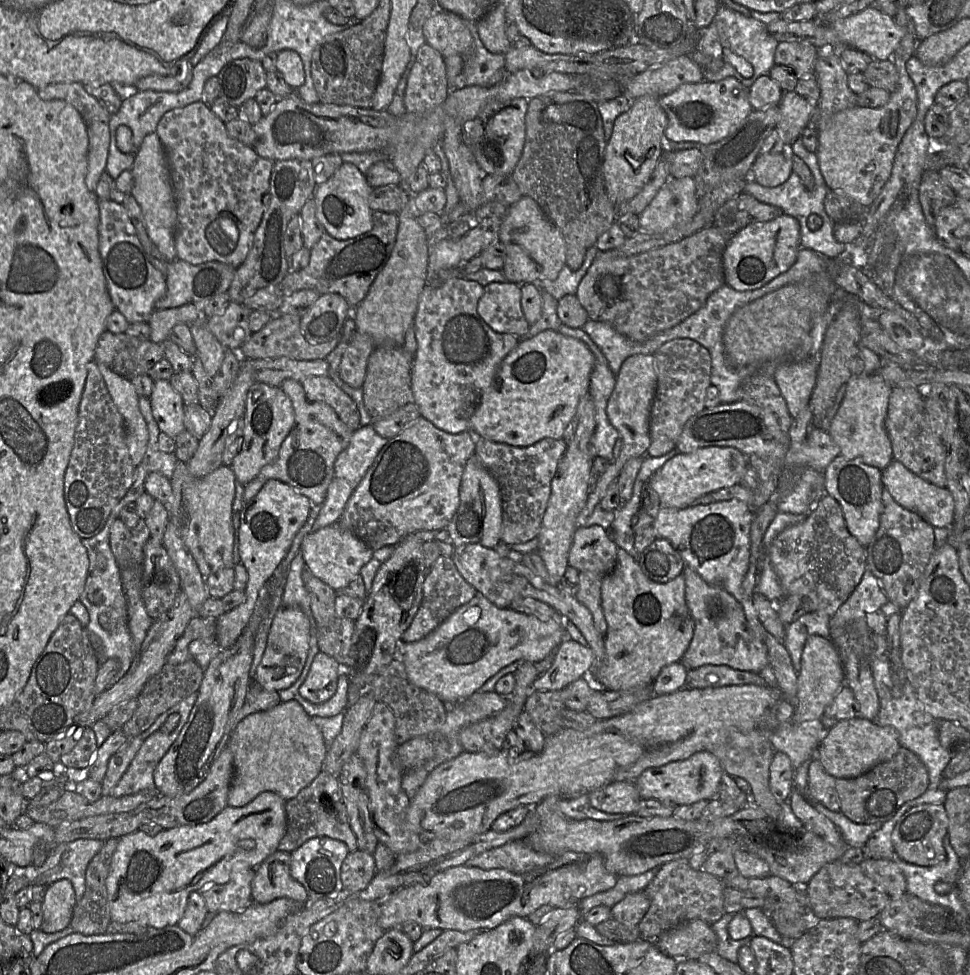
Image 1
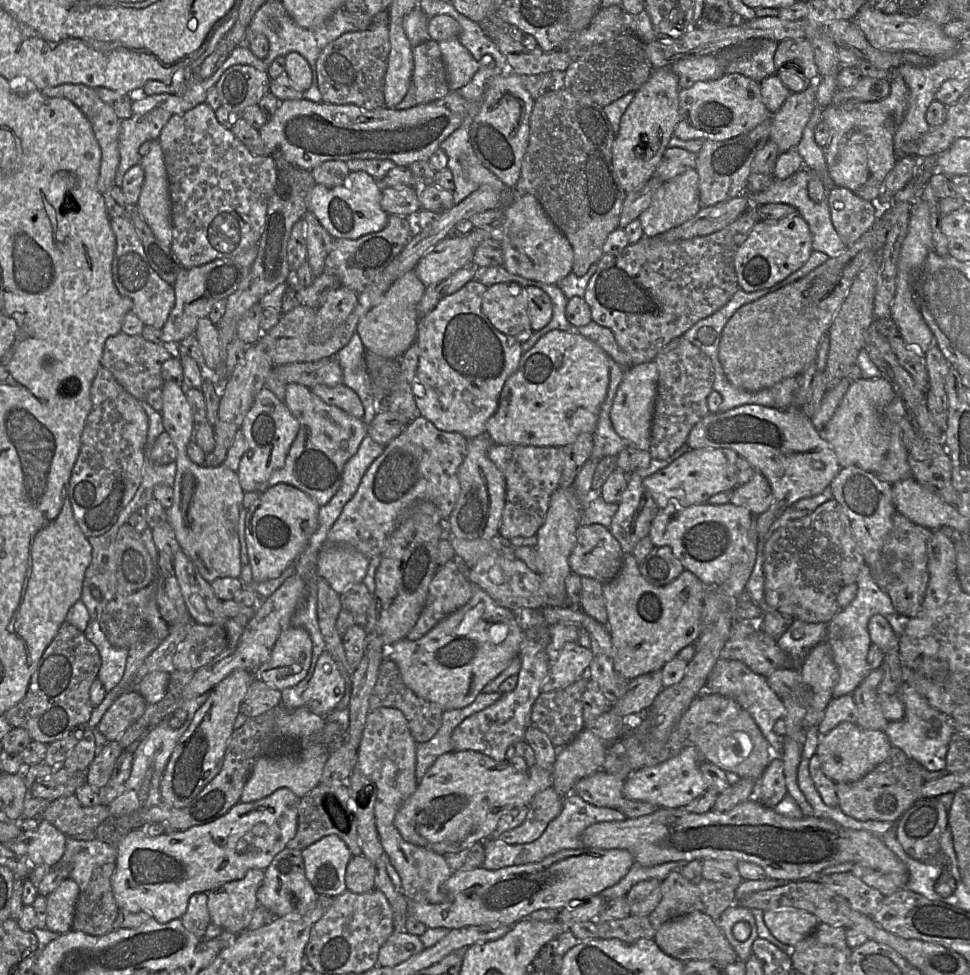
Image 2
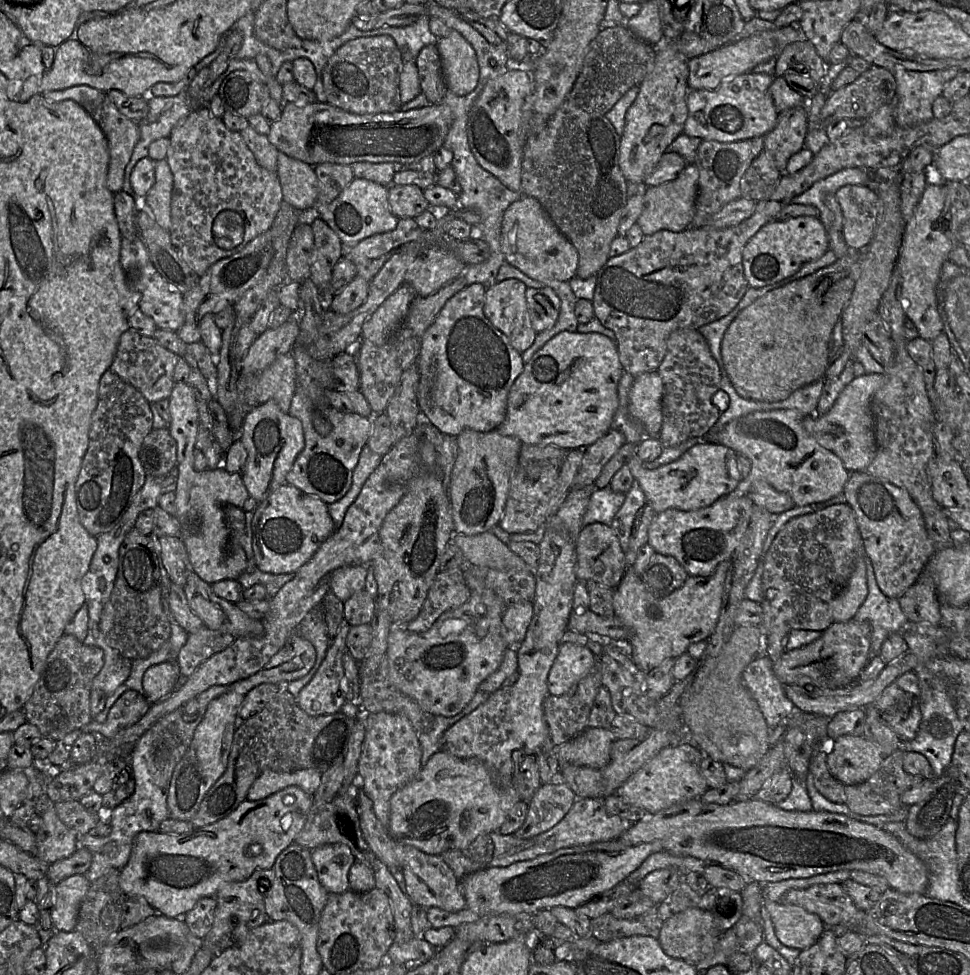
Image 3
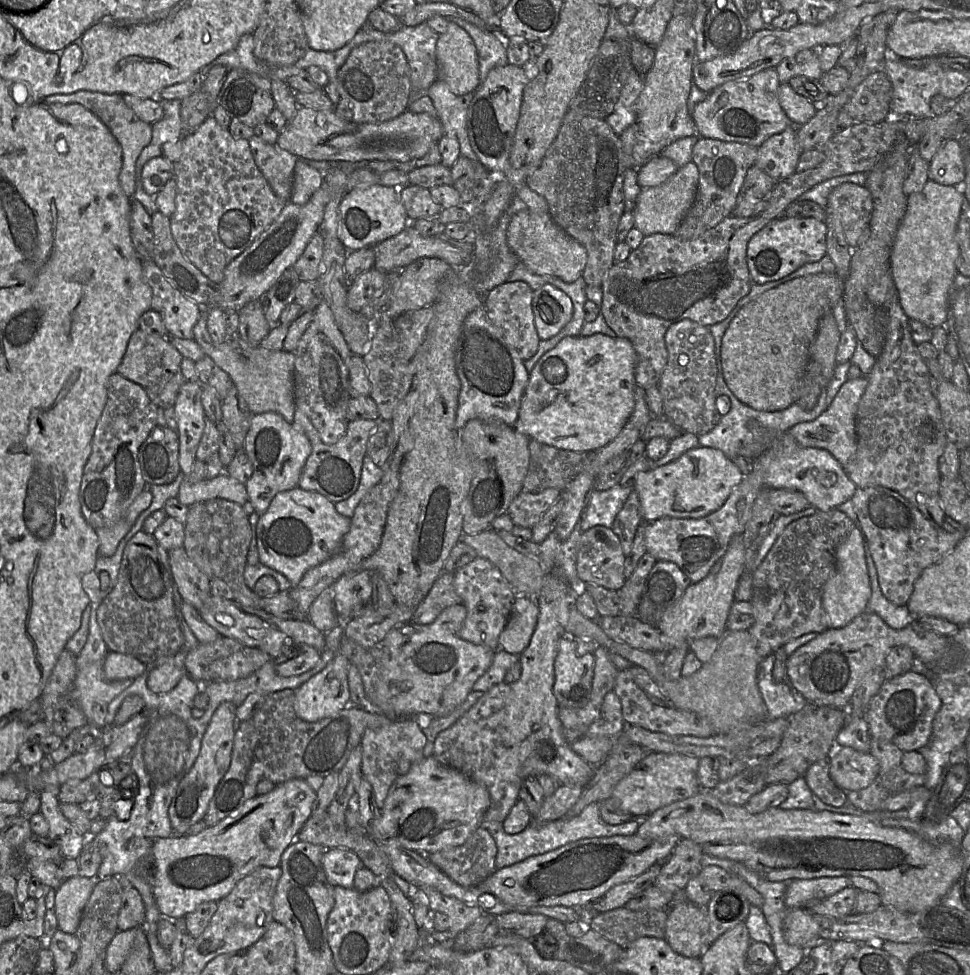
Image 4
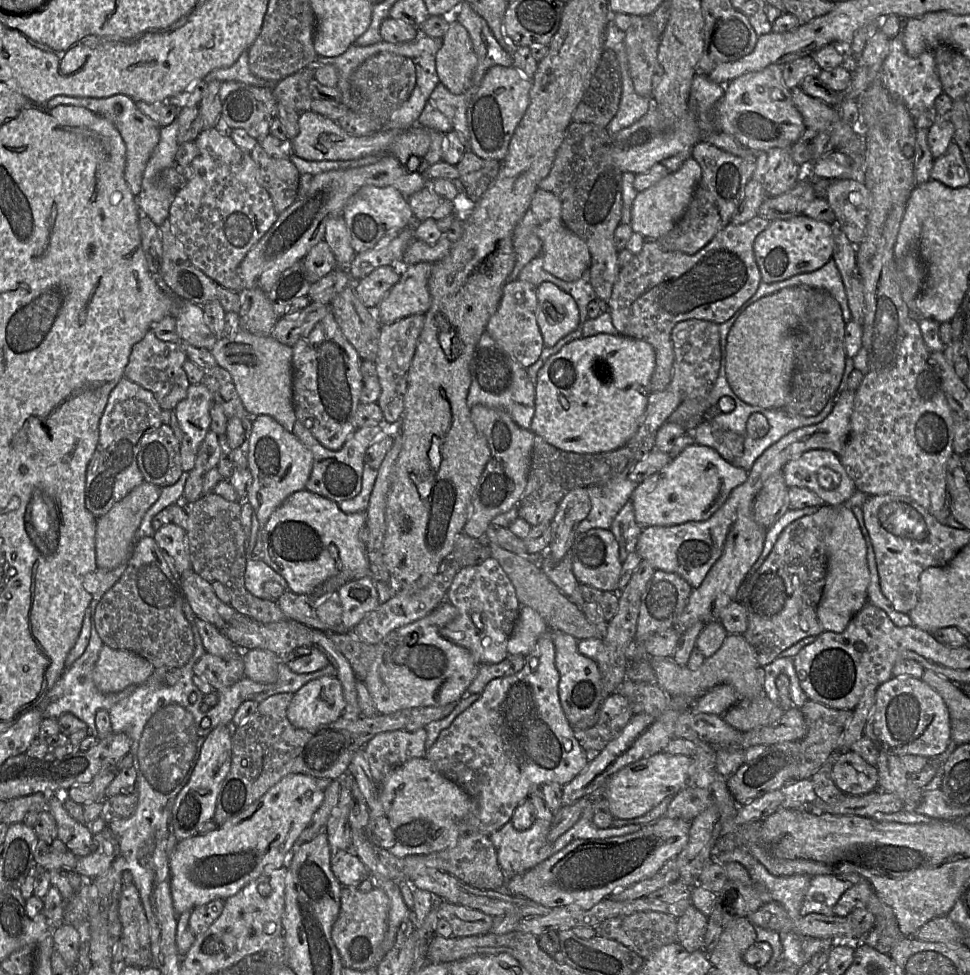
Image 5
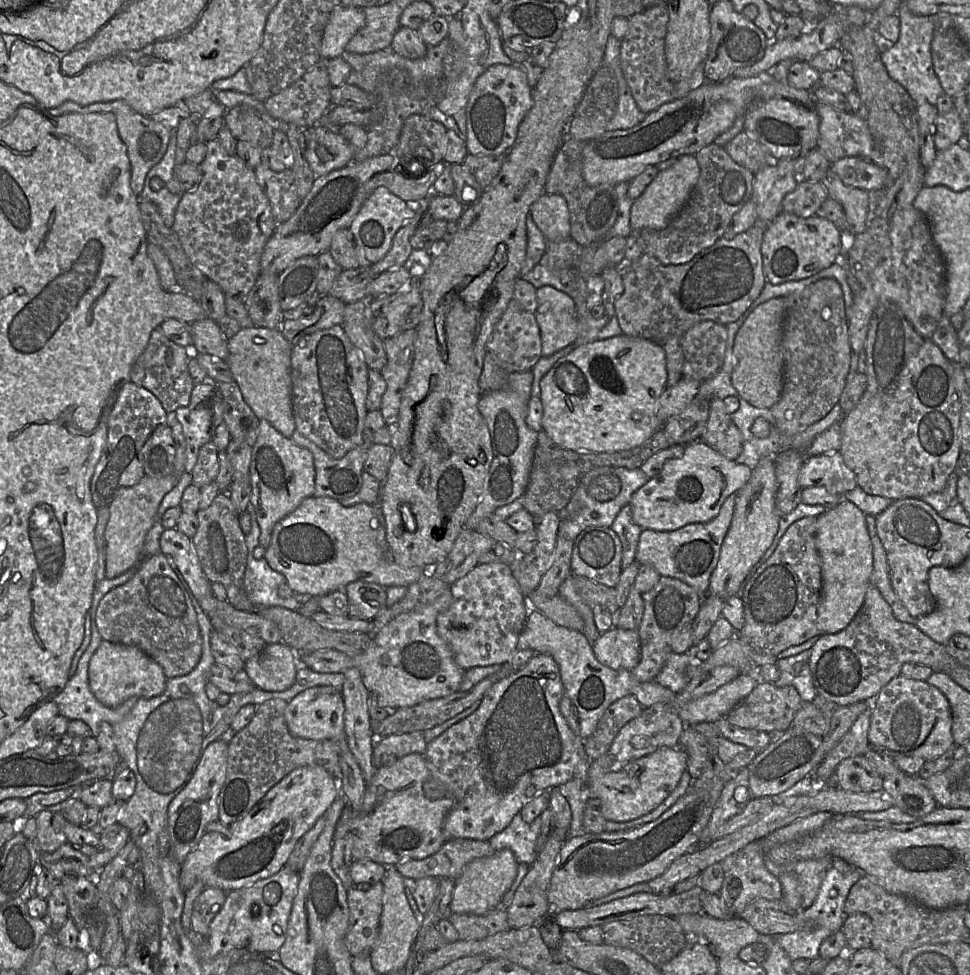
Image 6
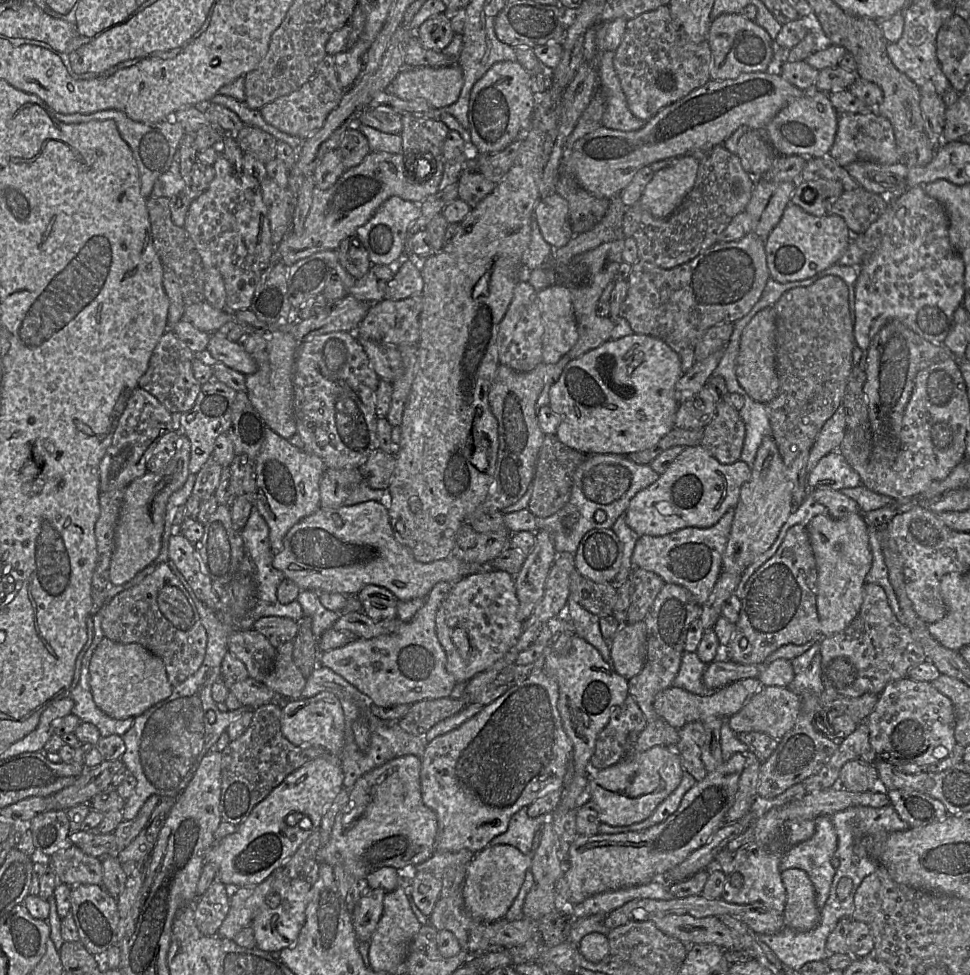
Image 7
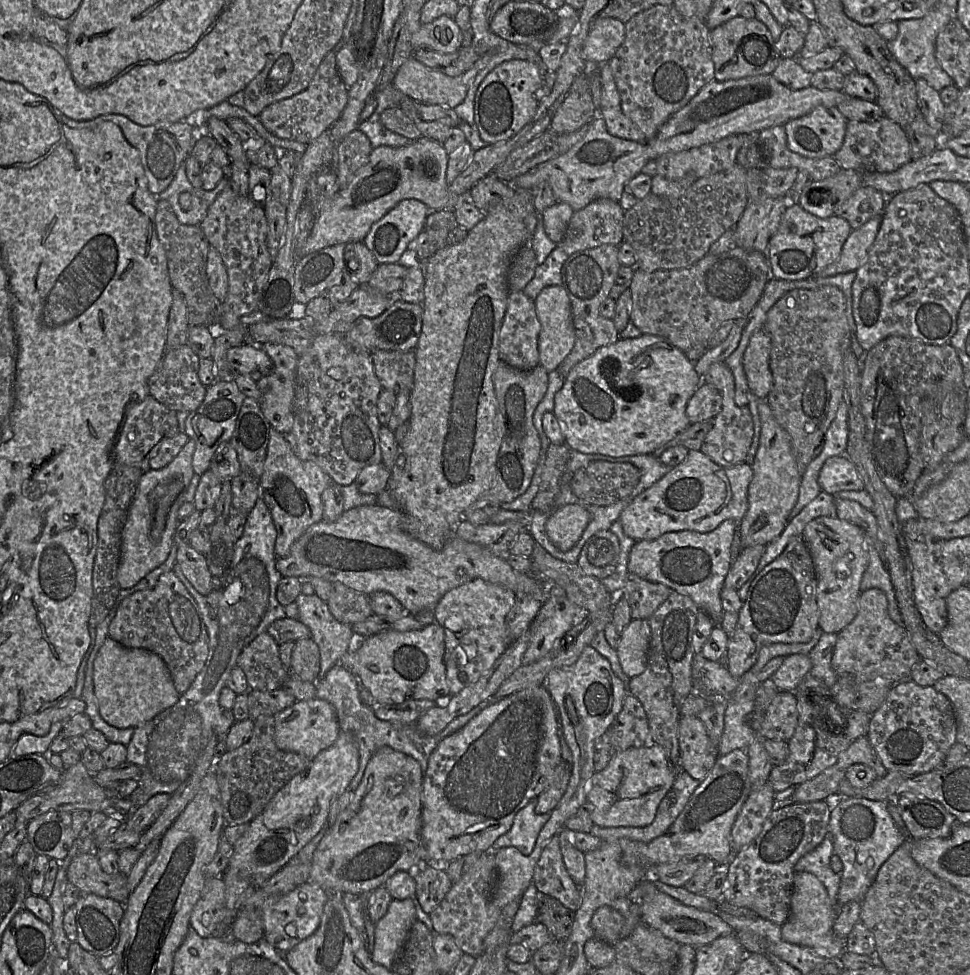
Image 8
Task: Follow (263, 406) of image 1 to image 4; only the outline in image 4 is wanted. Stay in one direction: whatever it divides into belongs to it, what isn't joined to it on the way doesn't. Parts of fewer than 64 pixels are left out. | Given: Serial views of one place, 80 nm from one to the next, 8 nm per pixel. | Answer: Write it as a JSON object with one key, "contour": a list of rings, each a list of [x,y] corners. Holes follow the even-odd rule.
{"contour":[[[264,412],[252,416],[244,450],[253,466],[252,476],[245,484],[248,500],[261,515],[279,492],[298,487],[302,470],[311,454],[311,445],[306,435],[281,415]]]}

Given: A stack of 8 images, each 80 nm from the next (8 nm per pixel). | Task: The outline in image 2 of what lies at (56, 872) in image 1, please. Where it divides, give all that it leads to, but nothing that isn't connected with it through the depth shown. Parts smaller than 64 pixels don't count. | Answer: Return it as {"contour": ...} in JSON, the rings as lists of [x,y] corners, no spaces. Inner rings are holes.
{"contour":[[[72,837],[67,838],[65,852],[56,866],[70,865],[69,878],[73,879],[83,892],[89,885],[92,873],[98,866],[116,863],[116,846],[94,840],[78,840]]]}

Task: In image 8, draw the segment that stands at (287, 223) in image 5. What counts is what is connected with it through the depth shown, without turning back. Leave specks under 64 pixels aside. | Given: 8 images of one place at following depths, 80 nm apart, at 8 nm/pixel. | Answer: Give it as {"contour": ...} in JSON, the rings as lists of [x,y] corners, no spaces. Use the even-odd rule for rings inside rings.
{"contour":[[[425,137],[401,147],[380,146],[373,148],[368,163],[357,171],[345,188],[340,189],[332,198],[323,198],[320,192],[320,202],[316,202],[314,206],[314,224],[301,248],[301,257],[340,243],[363,242],[373,224],[402,200],[421,201],[432,211],[454,210],[464,201],[470,201],[469,192],[457,195],[449,191],[449,185],[446,182],[448,160],[449,155],[443,144]]]}

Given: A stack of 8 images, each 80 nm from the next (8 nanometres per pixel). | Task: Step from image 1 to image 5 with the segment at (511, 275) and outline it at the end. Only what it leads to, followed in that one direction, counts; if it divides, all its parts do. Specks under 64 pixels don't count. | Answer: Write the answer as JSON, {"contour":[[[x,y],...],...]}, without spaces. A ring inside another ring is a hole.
{"contour":[[[561,220],[539,223],[536,234],[542,244],[543,268],[551,275],[571,282],[589,269],[591,255],[586,243]]]}

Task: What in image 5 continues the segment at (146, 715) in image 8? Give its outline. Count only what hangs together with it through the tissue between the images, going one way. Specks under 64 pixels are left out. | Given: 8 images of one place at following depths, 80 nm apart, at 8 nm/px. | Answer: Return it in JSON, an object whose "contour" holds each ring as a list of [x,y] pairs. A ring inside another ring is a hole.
{"contour":[[[104,644],[94,667],[93,680],[101,692],[115,693],[146,682],[154,670],[147,659]]]}

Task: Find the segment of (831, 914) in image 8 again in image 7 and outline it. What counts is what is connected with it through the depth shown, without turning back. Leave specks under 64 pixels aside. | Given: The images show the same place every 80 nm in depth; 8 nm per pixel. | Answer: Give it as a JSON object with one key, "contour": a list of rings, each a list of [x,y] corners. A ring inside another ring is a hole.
{"contour":[[[789,868],[781,871],[781,879],[786,889],[785,927],[811,930],[819,922],[820,909],[815,903],[815,889],[809,876],[801,869]]]}

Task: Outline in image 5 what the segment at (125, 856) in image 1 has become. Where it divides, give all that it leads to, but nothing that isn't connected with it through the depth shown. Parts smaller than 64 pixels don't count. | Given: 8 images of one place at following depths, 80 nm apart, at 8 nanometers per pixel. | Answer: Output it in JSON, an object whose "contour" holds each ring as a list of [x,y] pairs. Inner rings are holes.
{"contour":[[[292,773],[283,777],[242,813],[218,825],[215,830],[178,841],[169,860],[171,896],[175,912],[180,915],[215,899],[226,900],[258,878],[265,870],[286,866],[286,861],[296,848],[296,841],[310,824],[323,798],[324,786],[317,778]]]}

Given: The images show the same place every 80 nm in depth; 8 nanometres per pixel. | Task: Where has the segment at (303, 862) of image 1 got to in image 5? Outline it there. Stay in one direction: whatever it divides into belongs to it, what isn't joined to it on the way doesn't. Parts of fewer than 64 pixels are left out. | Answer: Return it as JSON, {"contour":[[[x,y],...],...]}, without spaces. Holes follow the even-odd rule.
{"contour":[[[341,850],[333,854],[331,869],[341,885],[346,887],[357,887],[369,877],[367,867],[352,850]]]}

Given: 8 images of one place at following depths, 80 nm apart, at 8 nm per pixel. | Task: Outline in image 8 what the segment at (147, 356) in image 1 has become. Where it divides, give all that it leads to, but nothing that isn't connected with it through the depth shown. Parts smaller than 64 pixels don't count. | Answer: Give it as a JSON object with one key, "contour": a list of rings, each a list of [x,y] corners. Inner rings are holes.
{"contour":[[[188,344],[167,349],[158,363],[155,372],[148,379],[150,394],[173,411],[193,412],[202,404],[206,387],[198,377],[200,357]]]}

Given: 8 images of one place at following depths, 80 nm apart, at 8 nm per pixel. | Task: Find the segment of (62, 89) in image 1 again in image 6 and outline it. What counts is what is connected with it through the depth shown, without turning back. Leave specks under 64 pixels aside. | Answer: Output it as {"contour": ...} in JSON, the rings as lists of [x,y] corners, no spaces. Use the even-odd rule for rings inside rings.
{"contour":[[[114,100],[110,102],[97,102],[89,105],[79,105],[72,101],[66,101],[56,108],[49,108],[51,115],[66,114],[71,111],[87,113],[113,113],[116,116],[118,133],[127,147],[131,164],[131,189],[136,195],[140,195],[144,188],[145,178],[149,170],[157,165],[165,155],[173,130],[160,122],[152,120],[135,112],[125,101]]]}

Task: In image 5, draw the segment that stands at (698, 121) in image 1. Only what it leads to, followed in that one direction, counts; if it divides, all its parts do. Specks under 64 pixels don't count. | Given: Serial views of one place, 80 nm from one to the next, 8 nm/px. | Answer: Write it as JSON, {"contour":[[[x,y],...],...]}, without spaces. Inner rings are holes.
{"contour":[[[771,64],[763,70],[740,76],[725,86],[725,92],[714,106],[714,131],[733,136],[743,146],[754,152],[772,148],[788,148],[800,138],[806,127],[801,113],[794,105],[789,89],[783,80],[783,64]]]}

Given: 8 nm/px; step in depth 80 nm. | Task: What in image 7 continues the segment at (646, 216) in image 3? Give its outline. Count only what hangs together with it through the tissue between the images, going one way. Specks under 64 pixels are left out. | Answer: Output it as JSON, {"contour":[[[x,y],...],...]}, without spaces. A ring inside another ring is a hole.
{"contour":[[[693,155],[671,159],[671,164],[656,172],[644,189],[639,203],[653,216],[671,215],[691,191],[699,161]]]}

